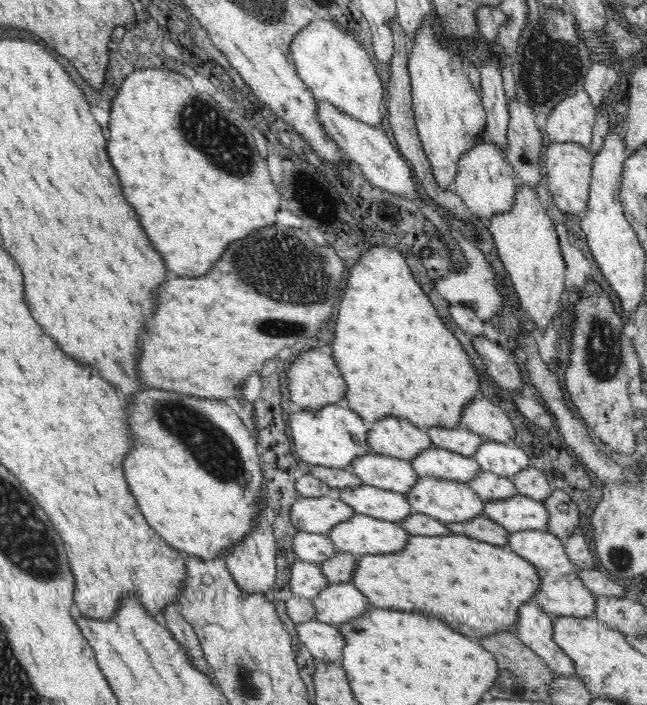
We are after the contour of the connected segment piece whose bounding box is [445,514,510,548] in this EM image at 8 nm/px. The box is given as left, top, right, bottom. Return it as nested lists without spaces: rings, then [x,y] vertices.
[[[484,514],[468,519],[466,522],[445,523],[452,533],[507,548],[510,532]]]

